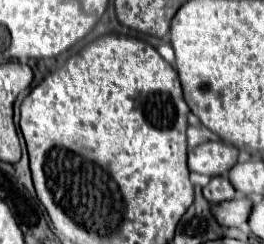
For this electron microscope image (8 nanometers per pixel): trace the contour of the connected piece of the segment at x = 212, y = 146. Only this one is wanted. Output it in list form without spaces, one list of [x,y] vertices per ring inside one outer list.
[[[208,141],[188,153],[188,167],[194,173],[214,177],[222,175],[224,171],[230,171],[236,159],[238,159],[238,149],[234,145],[222,141]]]

